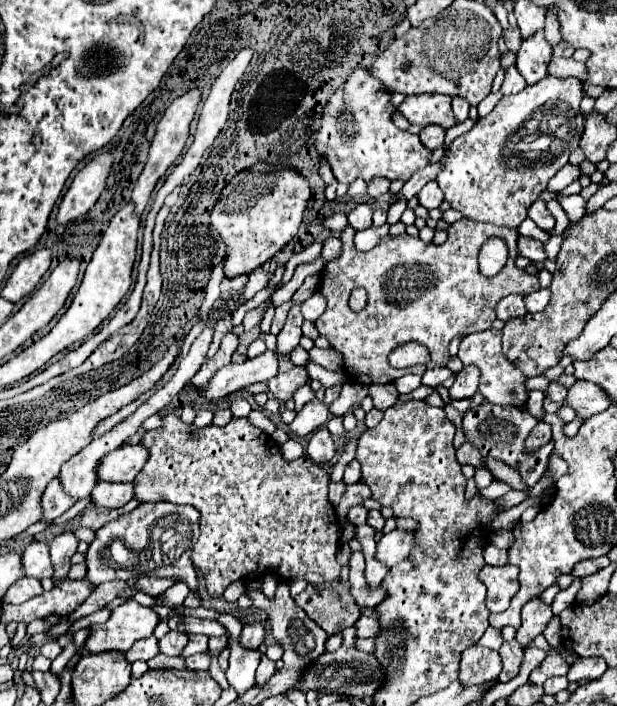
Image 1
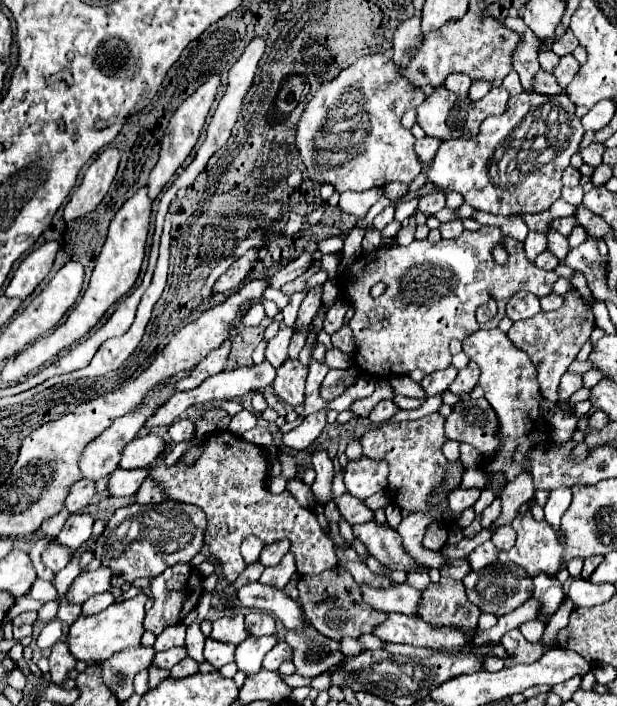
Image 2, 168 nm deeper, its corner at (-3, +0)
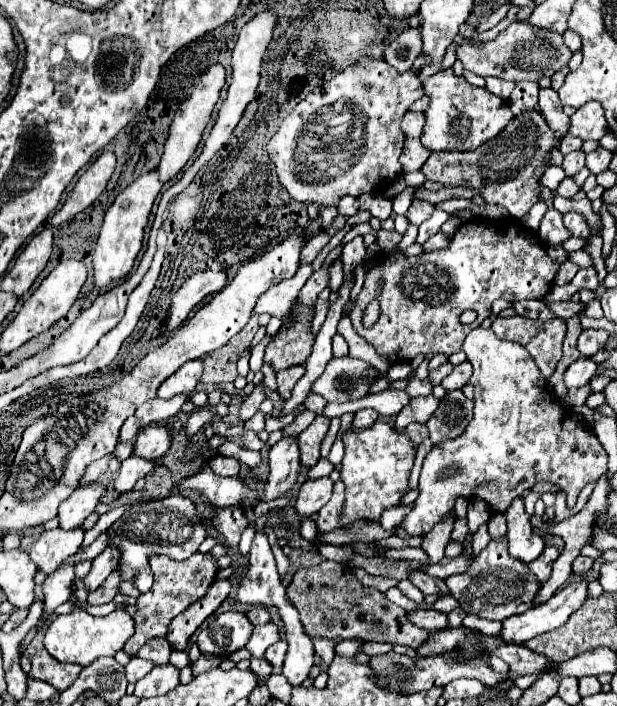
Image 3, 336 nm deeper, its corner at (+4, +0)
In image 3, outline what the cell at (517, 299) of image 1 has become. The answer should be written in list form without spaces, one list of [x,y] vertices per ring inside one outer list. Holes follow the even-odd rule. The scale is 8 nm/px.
[[[525,300],[525,302],[515,302],[513,304],[515,312],[519,316],[525,316],[525,318],[531,318],[531,320],[537,320],[537,322],[549,322],[549,320],[555,320],[557,316],[539,300]]]

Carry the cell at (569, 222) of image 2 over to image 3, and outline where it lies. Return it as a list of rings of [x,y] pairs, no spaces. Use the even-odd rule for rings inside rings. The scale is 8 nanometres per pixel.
[[[567,212],[563,216],[563,222],[573,232],[573,236],[579,236],[579,238],[589,238],[591,236],[589,224],[587,224],[587,220],[579,212]]]

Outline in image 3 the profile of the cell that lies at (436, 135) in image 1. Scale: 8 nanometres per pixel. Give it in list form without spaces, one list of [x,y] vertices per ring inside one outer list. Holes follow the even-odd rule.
[[[407,138],[403,152],[401,152],[401,166],[403,172],[415,172],[421,170],[421,166],[427,162],[429,158],[429,150],[425,150],[425,146],[421,146],[421,142],[417,138]]]

